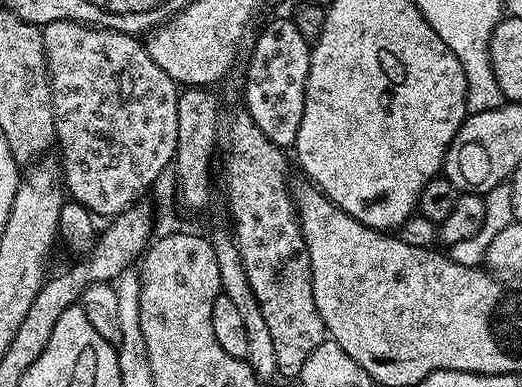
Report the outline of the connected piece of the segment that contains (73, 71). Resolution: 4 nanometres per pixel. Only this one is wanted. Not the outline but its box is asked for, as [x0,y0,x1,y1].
[43,20,180,218]

